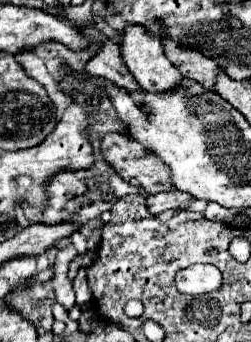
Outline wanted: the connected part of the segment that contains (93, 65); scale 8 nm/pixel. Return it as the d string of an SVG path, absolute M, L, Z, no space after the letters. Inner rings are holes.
M109 38L103 40L99 52L85 64L85 72L91 76L105 78L115 86L133 90L133 94L137 94L137 90L141 90L137 86L137 82L129 76L129 70L125 70L125 64L121 62L121 56L119 56L119 46L113 44Z

